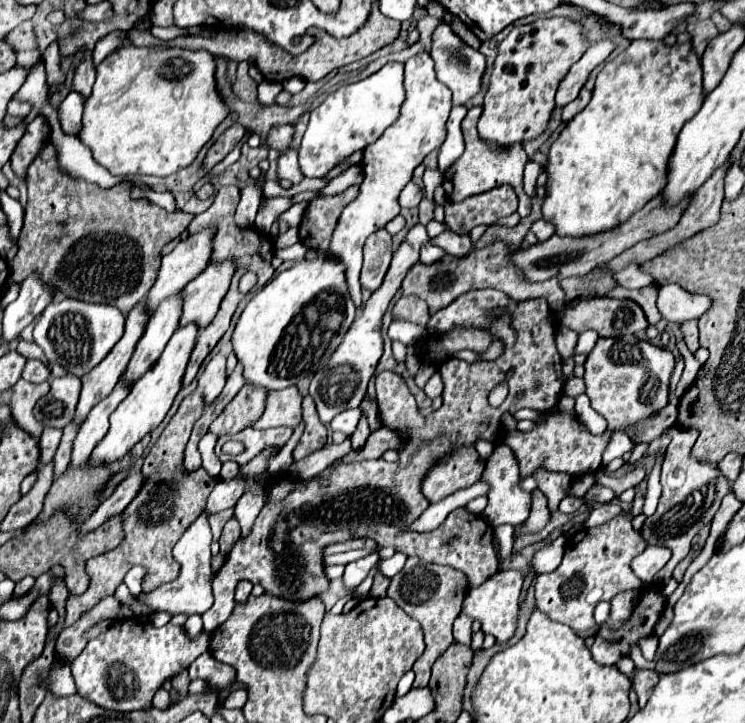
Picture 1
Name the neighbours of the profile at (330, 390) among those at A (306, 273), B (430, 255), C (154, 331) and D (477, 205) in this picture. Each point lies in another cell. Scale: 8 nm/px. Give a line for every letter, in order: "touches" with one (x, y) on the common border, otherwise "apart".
A: touches (339, 344)
B: touches (431, 244)
C: apart
D: touches (456, 231)

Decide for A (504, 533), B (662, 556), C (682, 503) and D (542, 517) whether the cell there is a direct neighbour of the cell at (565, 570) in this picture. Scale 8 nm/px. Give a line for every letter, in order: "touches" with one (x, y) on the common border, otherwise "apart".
A: apart
B: touches (632, 561)
C: touches (644, 539)
D: apart

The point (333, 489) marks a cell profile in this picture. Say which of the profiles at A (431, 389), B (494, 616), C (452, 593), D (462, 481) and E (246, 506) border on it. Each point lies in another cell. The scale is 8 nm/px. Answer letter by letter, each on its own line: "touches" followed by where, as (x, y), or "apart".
A: touches (440, 382)
B: touches (485, 580)
C: touches (445, 565)
D: touches (431, 468)
E: touches (254, 521)

